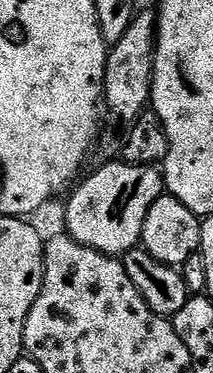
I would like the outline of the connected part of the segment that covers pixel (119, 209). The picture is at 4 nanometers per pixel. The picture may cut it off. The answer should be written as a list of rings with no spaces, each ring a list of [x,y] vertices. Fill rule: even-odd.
[[[107,161],[104,167],[97,168],[81,183],[70,192],[66,234],[81,245],[106,255],[122,257],[128,251],[136,250],[143,238],[145,216],[149,214],[153,201],[165,193],[162,170],[158,166],[142,167],[122,161]]]

